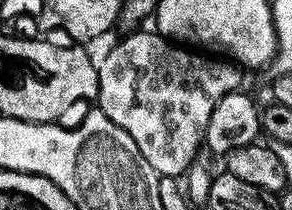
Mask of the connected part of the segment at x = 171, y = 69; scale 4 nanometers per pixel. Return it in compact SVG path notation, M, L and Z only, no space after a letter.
M131 31L127 38L124 41L119 41L115 46L112 47L111 50L108 51L107 54L103 57L103 62L100 60L98 62L97 68L99 71L99 95L97 98L97 109L98 112L104 113L109 119L113 119L113 123L117 123L117 127L121 127L121 131L125 131L129 135L129 139L133 139L133 143L137 143L137 147L141 151L141 155L145 155L145 159L149 159L149 167L153 167L153 171L159 174L160 177L174 177L176 179L182 178L184 174L186 174L187 170L191 167L192 163L196 160L195 152L198 151L199 145L201 149L201 142L204 140L205 134L207 132L207 124L209 123L209 119L213 115L213 107L217 107L217 103L221 98L225 95L229 95L230 93L236 92L240 88L239 85L239 72L241 72L240 66L238 64L232 63L227 59L220 59L215 55L204 55L202 52L196 51L191 47L184 47L182 44L176 43L166 37L162 37L157 31L150 31L151 33L135 33L139 31Z

